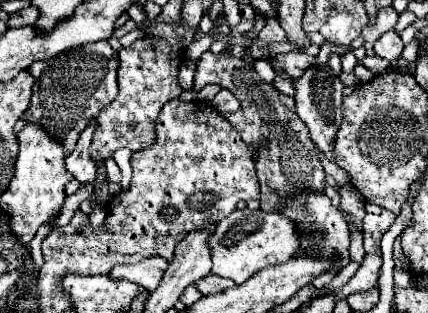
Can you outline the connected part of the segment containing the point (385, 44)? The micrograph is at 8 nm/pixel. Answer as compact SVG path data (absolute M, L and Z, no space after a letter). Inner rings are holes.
M394 30L386 32L386 34L374 44L374 52L376 52L376 56L380 56L380 58L384 58L384 60L390 60L390 62L400 58L402 48L404 48L404 44L402 44L400 36L398 36Z

